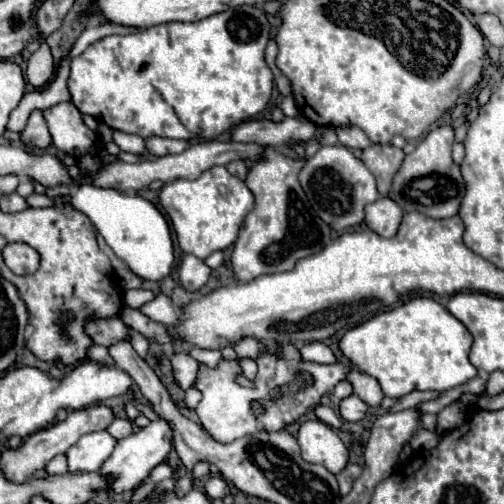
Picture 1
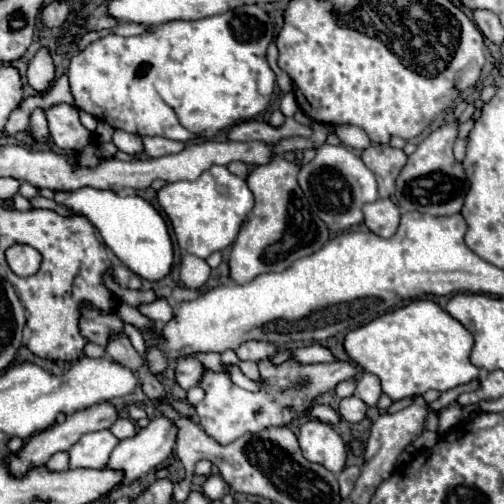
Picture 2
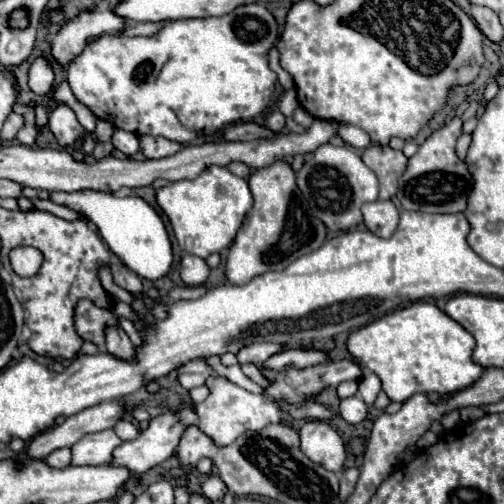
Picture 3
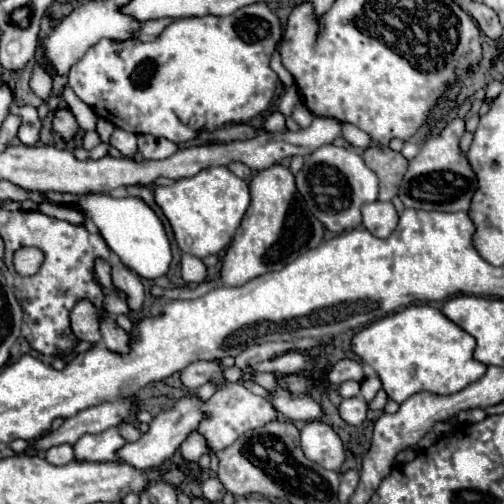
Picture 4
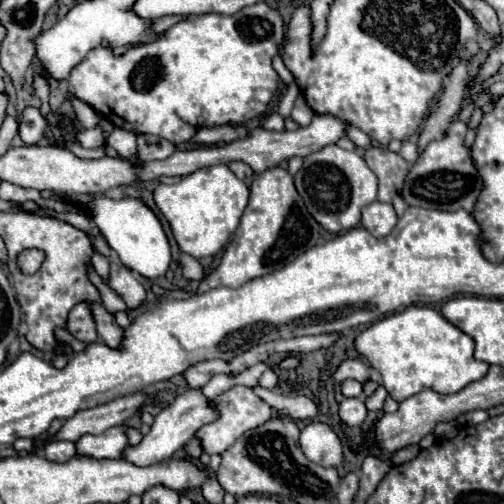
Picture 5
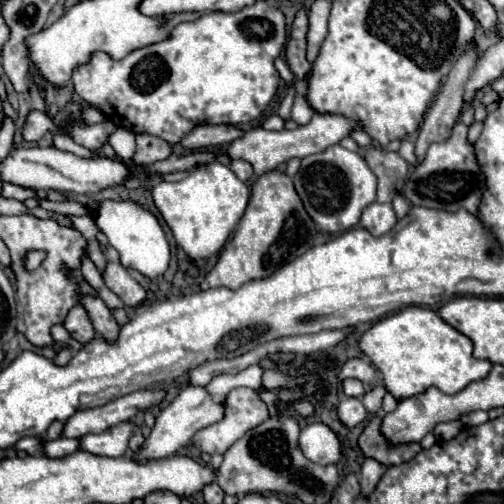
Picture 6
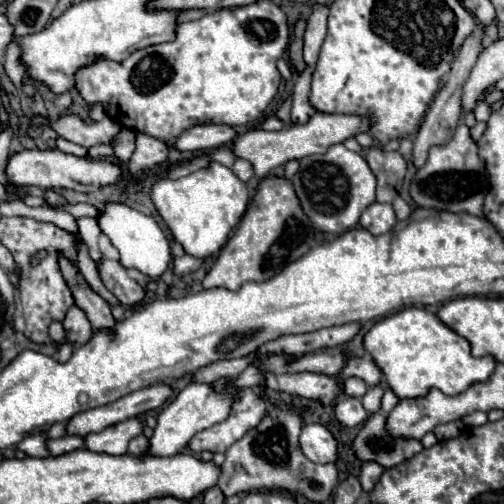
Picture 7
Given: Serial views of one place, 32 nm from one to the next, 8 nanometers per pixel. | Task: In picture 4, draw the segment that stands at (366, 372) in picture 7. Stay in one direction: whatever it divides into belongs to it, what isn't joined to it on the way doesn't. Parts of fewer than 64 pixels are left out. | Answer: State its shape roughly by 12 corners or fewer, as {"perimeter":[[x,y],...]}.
{"perimeter":[[340,360],[326,372],[328,384],[362,382],[366,370],[358,360]]}

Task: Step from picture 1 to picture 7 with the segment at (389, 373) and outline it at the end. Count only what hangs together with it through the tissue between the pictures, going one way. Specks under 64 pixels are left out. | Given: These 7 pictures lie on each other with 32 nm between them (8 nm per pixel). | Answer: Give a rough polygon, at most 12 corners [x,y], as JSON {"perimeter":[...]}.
{"perimeter":[[414,306],[376,322],[364,348],[398,398],[456,396],[490,356]]}

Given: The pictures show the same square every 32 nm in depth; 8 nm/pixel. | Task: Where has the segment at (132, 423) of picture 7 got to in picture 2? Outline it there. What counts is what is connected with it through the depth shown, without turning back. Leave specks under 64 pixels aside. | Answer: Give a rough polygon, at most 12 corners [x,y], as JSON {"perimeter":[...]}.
{"perimeter":[[110,430],[84,434],[70,468],[100,470],[120,440]]}

